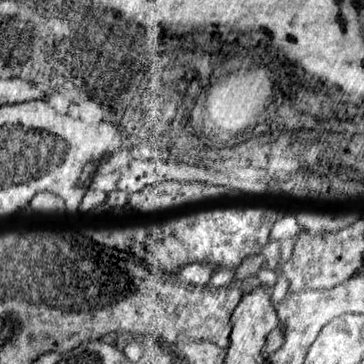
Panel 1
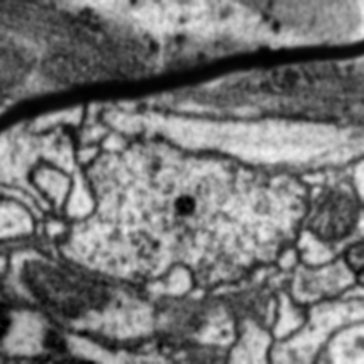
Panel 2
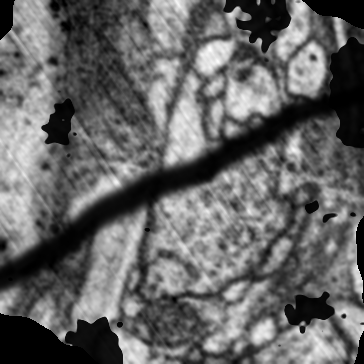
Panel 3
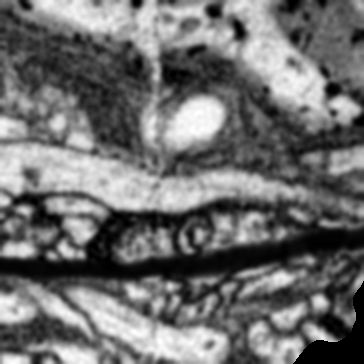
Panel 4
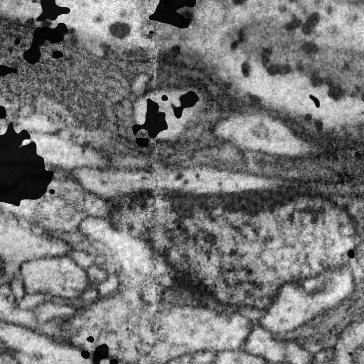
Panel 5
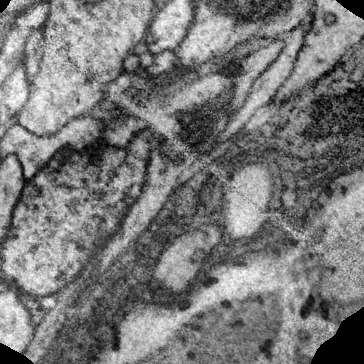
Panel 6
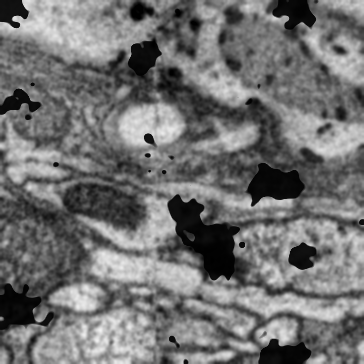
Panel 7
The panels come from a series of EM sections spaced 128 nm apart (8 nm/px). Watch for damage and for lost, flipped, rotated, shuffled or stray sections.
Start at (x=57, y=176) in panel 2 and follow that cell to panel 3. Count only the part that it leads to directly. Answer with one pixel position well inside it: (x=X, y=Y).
(x=204, y=236)

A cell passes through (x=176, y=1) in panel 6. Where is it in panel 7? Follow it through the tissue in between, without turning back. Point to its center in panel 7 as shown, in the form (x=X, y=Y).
(x=85, y=297)

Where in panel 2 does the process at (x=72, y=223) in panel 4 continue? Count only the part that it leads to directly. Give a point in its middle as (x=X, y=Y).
(x=85, y=155)

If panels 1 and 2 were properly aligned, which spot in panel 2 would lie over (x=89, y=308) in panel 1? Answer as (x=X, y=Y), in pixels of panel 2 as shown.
(x=87, y=321)

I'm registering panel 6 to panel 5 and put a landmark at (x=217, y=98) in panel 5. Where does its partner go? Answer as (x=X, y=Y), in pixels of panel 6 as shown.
(x=227, y=261)

